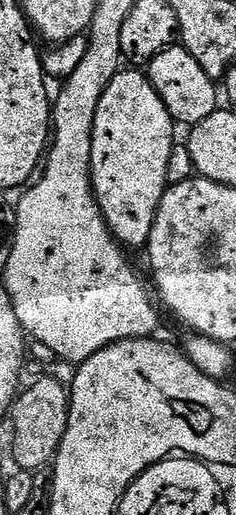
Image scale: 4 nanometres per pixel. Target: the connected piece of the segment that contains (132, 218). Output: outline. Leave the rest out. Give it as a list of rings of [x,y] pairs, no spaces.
[[[123,68],[105,88],[101,104],[97,104],[97,116],[93,120],[93,156],[91,157],[91,187],[97,204],[103,213],[105,224],[111,230],[115,241],[124,248],[142,251],[153,232],[153,220],[157,208],[163,199],[163,193],[169,189],[167,173],[169,156],[177,144],[175,138],[177,123],[171,117],[169,108],[153,88],[151,79],[139,68]]]

